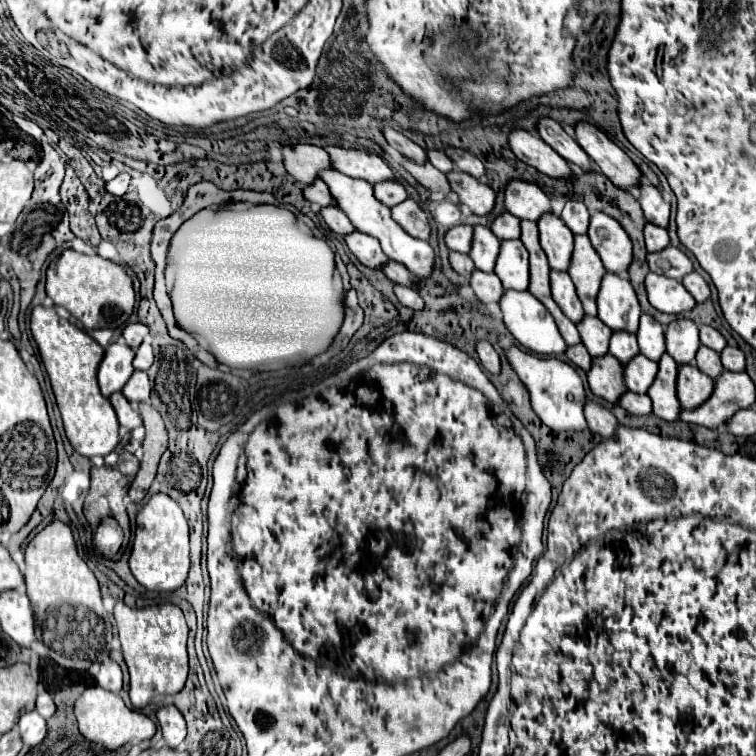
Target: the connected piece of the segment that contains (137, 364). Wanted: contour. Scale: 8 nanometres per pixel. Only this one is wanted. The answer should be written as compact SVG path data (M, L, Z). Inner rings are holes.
M144 341L138 351L136 351L136 357L134 357L134 369L142 369L146 371L154 361L154 351L152 351L152 345L148 341Z

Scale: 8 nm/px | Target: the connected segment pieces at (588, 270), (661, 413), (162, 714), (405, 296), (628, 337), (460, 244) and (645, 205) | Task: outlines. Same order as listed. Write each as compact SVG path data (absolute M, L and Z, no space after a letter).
M574 235L574 253L570 259L568 275L576 285L576 293L586 315L596 315L596 293L602 273L606 273L606 269L598 253L594 253L588 235Z
M664 353L658 361L658 375L648 389L648 397L652 399L652 413L666 421L676 421L678 413L682 411L676 397L676 373L676 361Z
M166 705L158 709L156 717L158 717L158 723L162 727L164 741L168 743L168 747L178 749L186 737L186 721L182 713L174 705Z
M396 283L396 285L394 285L394 293L396 293L398 301L400 301L402 305L410 307L410 309L422 309L422 305L424 305L424 301L420 299L418 291L416 291L416 289L412 289L412 287L398 285L398 283Z
M614 331L612 337L610 337L610 353L620 363L630 361L630 357L634 357L638 353L636 335L634 333L626 333L626 331Z
M456 225L456 227L448 229L444 241L446 241L448 249L468 253L470 251L470 237L472 237L472 225Z
M640 181L640 197L638 203L644 211L644 217L660 227L668 227L668 217L670 217L670 203L664 201L662 193L654 187L648 185L646 181Z

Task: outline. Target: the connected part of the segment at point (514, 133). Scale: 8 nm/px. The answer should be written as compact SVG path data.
M512 129L508 135L508 143L512 153L524 161L526 165L532 165L540 173L546 173L548 177L570 177L572 171L568 163L554 151L550 145L546 145L540 135L534 135L526 129Z

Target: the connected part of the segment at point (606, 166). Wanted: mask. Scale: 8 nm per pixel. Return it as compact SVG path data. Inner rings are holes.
M578 121L574 125L574 139L588 153L588 157L600 167L600 171L610 181L614 181L614 185L626 191L638 187L640 169L602 129L598 129L588 121Z

